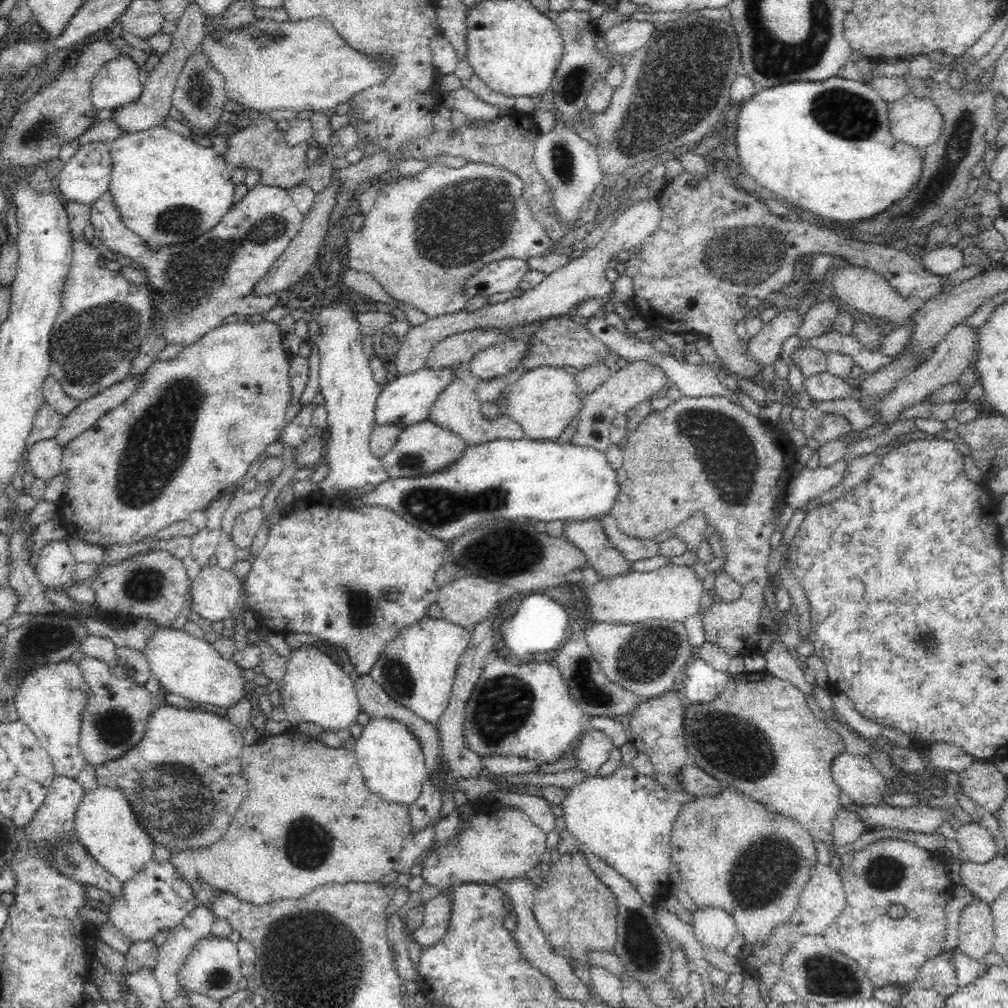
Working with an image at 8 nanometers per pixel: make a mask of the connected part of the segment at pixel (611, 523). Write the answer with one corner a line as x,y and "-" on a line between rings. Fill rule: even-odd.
610,514
603,516
600,522
608,541
628,563
632,564
659,554
660,543
656,543
653,539
642,541
638,538
626,537
618,531
616,520

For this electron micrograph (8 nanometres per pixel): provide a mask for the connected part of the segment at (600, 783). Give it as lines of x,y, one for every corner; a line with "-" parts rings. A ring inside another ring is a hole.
622,764
611,775
588,777
577,786
568,789
566,800
561,802
561,806
565,828
573,834
580,846
592,851
620,876
631,882
642,900
653,906
658,896
669,892
668,866
672,862
670,834
682,805
693,798
690,793
682,791
668,792
653,776
644,776
633,766

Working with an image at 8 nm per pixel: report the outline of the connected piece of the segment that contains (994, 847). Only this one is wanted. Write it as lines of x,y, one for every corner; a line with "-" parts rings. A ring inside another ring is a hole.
966,823
956,827
956,840
968,861
984,864
999,855
999,841
984,826

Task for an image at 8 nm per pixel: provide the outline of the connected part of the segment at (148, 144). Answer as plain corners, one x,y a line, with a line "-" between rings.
152,126
142,132
119,136
109,148
112,169
107,191
126,228
142,238
151,250
196,240
214,228
233,206
235,185
231,179
232,168
226,163
225,156
218,156
211,147
198,145
191,137
186,138
164,126

